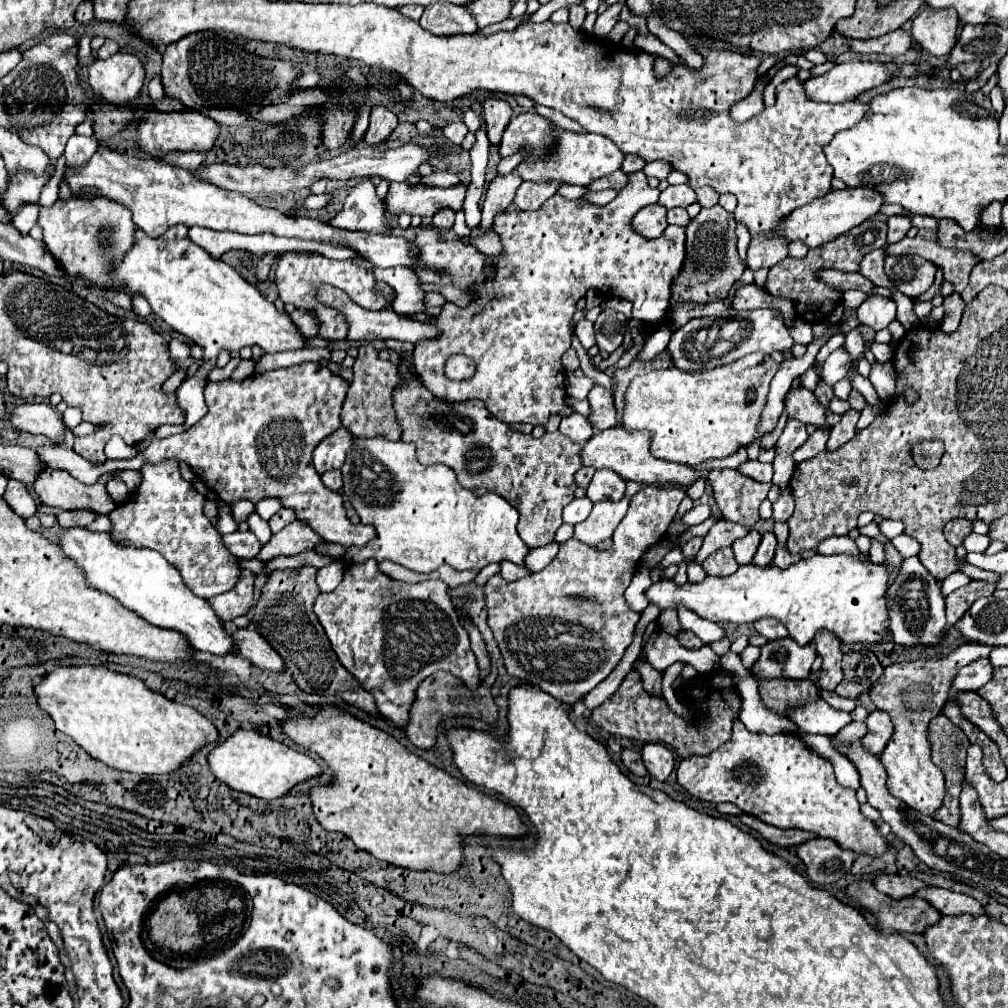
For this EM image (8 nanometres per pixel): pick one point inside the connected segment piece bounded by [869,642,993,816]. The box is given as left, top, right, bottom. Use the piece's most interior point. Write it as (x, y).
(911, 693)

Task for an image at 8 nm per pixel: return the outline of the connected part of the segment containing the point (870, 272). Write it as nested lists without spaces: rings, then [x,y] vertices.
[[[875,250],[873,254],[865,256],[861,262],[861,274],[865,274],[875,286],[885,286],[889,290],[895,290],[893,282],[887,280],[887,276],[883,272],[883,258],[885,258],[883,250]]]

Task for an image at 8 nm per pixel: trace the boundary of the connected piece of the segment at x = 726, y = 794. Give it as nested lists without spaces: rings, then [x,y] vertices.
[[[737,720],[731,738],[707,756],[689,756],[677,768],[677,782],[695,798],[705,802],[731,802],[743,812],[757,816],[777,828],[797,828],[831,838],[841,848],[855,854],[879,858],[889,850],[887,838],[867,820],[855,798],[855,790],[837,784],[833,766],[807,750],[789,734],[753,734]]]

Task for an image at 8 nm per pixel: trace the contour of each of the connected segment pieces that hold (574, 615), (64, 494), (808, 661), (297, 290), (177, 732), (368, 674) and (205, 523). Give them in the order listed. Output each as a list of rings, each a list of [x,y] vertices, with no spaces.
[[[641,488],[629,502],[625,518],[613,532],[613,546],[607,550],[589,548],[587,544],[571,538],[561,544],[555,560],[537,574],[525,576],[515,582],[505,582],[501,576],[493,576],[485,584],[485,600],[489,608],[489,628],[495,634],[499,650],[505,660],[505,668],[511,676],[519,678],[525,684],[539,686],[541,690],[553,694],[557,700],[575,704],[583,700],[601,680],[605,680],[611,670],[619,664],[625,650],[635,638],[639,612],[631,610],[625,602],[623,592],[631,584],[633,574],[641,566],[643,554],[657,542],[663,540],[679,502],[685,498],[685,492],[679,488]]]
[[[47,468],[37,476],[33,490],[43,504],[55,506],[61,510],[91,510],[97,516],[109,514],[115,508],[115,502],[105,490],[107,476],[101,476],[99,482],[85,486],[65,470]]]
[[[791,638],[769,640],[765,646],[761,646],[761,656],[751,666],[749,672],[757,680],[763,680],[763,678],[803,680],[809,676],[815,656],[817,652],[813,644],[799,646]]]
[[[283,254],[275,268],[275,284],[279,288],[279,298],[283,302],[293,302],[297,308],[311,310],[321,320],[321,324],[327,324],[327,326],[319,328],[319,336],[323,336],[327,340],[345,340],[347,332],[349,332],[349,324],[347,324],[345,316],[341,316],[341,312],[337,312],[337,308],[329,308],[317,300],[317,286],[331,284],[331,286],[343,290],[355,304],[359,304],[361,308],[367,308],[367,310],[383,310],[389,304],[389,298],[377,294],[377,290],[375,290],[377,280],[375,280],[373,272],[367,272],[367,268],[357,268],[351,260],[339,262],[339,260],[307,256],[307,254]]]
[[[59,666],[35,686],[35,694],[39,706],[55,720],[55,726],[59,726],[59,732],[71,736],[95,760],[121,772],[173,774],[205,744],[219,740],[215,724],[195,708],[171,702],[149,690],[139,678],[109,672],[103,666]]]
[[[367,560],[361,564],[351,562],[345,566],[341,584],[333,592],[317,596],[313,612],[325,628],[331,648],[335,650],[343,668],[347,668],[359,680],[359,684],[375,696],[381,716],[385,716],[399,728],[407,724],[417,684],[421,684],[421,680],[425,680],[427,676],[443,670],[463,680],[463,684],[469,688],[477,688],[481,684],[479,666],[469,646],[467,630],[457,620],[455,608],[447,594],[447,584],[443,580],[405,584],[385,576],[379,570],[377,560]]]
[[[175,460],[143,464],[139,472],[141,472],[139,488],[131,494],[131,498],[123,506],[119,504],[109,514],[111,538],[117,544],[151,548],[163,554],[181,572],[185,584],[205,600],[229,592],[241,576],[239,566],[241,560],[225,548],[221,534],[203,514],[205,496],[199,494],[187,480],[181,478],[179,464]]]

